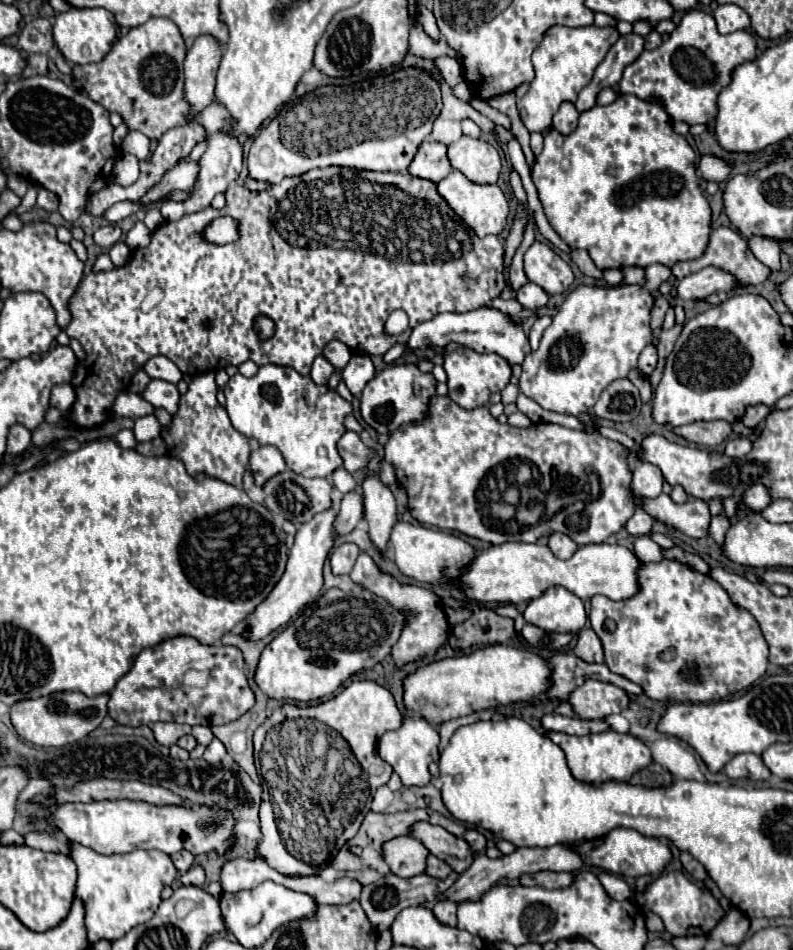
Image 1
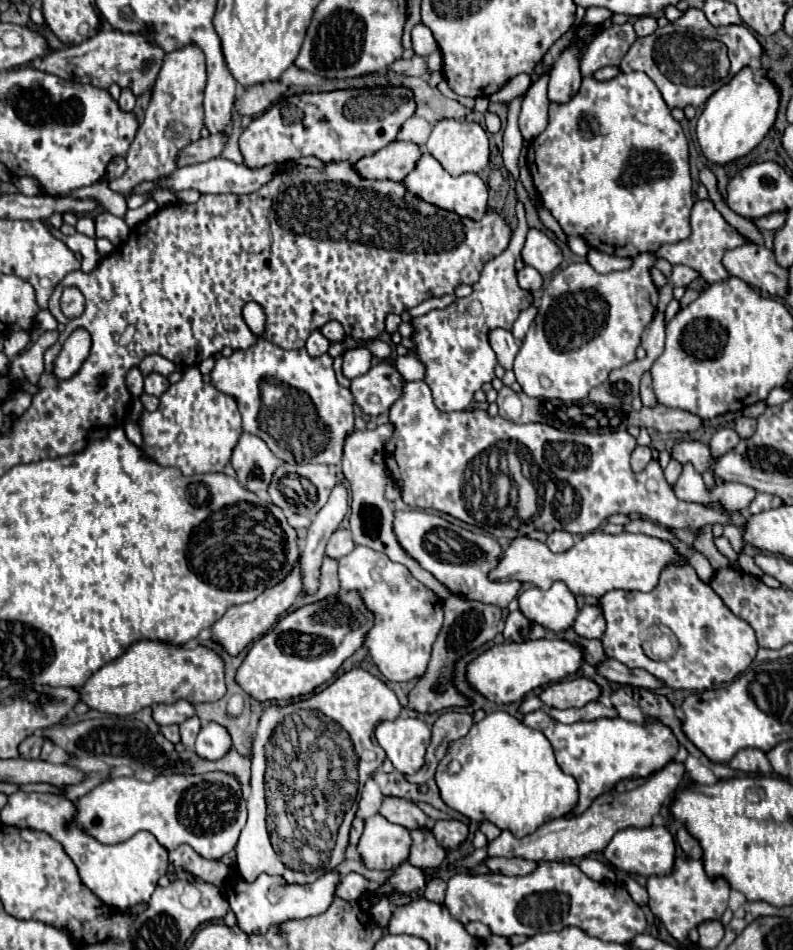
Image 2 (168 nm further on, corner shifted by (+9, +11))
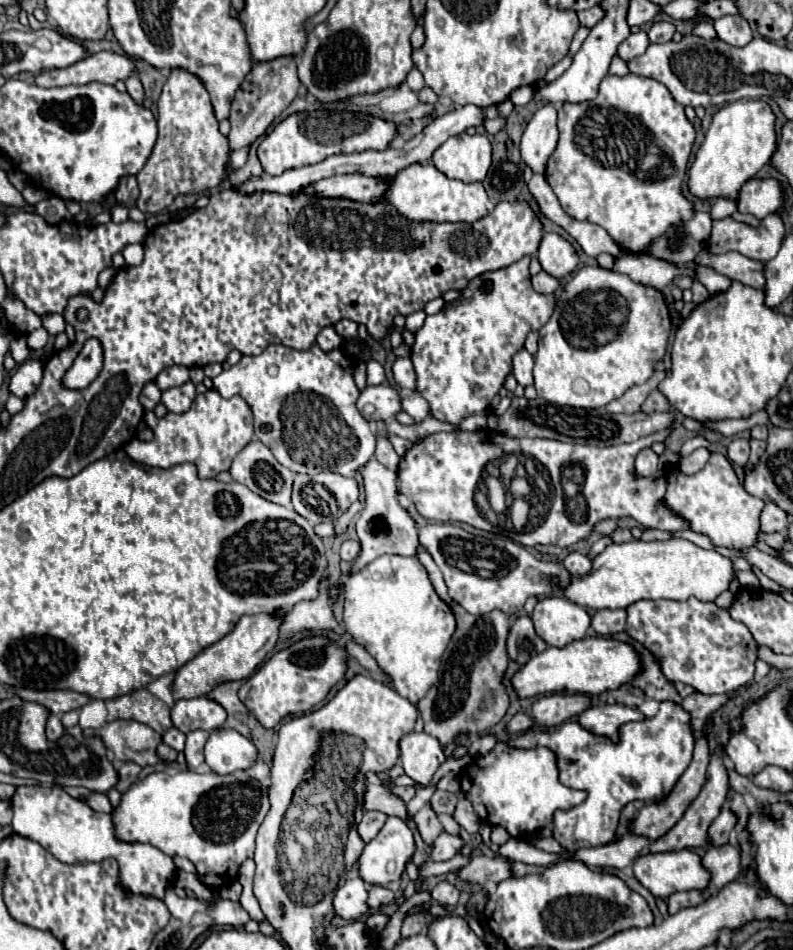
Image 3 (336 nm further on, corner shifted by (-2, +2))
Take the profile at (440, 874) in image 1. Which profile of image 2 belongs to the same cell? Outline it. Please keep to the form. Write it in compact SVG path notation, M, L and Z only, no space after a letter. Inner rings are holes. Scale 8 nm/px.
M420 827L420 829L412 829L412 849L410 849L410 857L408 863L420 869L436 869L444 863L446 859L446 851L440 849L440 845L436 845L434 835L430 833L428 827Z

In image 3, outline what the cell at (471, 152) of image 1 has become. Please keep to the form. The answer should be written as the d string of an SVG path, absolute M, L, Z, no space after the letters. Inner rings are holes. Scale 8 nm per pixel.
M457 134L443 142L435 154L433 164L447 178L469 182L483 182L491 168L491 142L483 134Z

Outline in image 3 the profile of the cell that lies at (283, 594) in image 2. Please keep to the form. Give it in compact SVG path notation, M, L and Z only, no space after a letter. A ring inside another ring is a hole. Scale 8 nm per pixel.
M253 614L243 616L235 628L223 636L219 642L207 646L201 654L197 654L191 662L177 670L173 682L173 698L195 698L207 694L217 682L227 680L243 680L251 676L251 672L265 660L265 656L275 648L279 640L279 626L283 624L283 616L277 614Z

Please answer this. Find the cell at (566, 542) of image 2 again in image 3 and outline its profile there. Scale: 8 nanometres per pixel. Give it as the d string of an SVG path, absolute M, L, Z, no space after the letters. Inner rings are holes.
M569 552L567 558L563 560L563 566L567 568L569 574L577 574L577 576L585 576L591 570L591 558L581 554L581 552Z

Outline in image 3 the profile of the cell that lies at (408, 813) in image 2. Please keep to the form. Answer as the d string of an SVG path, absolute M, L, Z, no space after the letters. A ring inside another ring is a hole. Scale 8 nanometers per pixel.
M369 776L365 784L365 810L377 810L387 816L397 816L403 818L403 822L407 822L409 818L407 804L403 802L403 798L399 798L389 788L385 788L375 776Z

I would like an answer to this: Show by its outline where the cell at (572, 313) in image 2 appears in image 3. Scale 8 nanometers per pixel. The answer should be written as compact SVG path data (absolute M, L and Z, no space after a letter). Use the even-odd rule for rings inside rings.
M585 266L565 284L553 316L539 330L539 350L533 356L537 396L559 406L601 408L623 396L631 386L643 384L653 374L653 364L665 356L669 330L669 308L659 290L635 284L625 274L601 266Z

